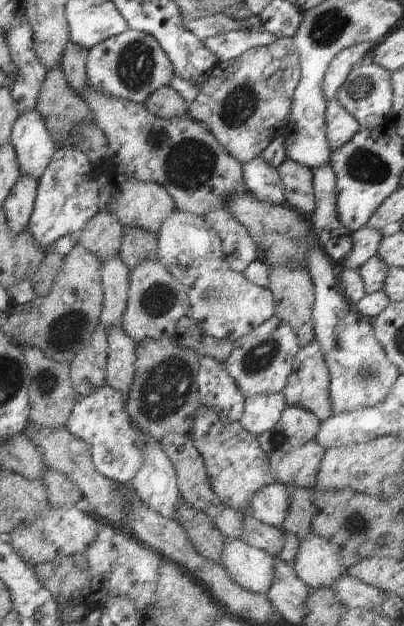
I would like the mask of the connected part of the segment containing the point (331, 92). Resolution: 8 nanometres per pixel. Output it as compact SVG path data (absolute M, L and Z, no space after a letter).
M360 43L343 49L333 58L333 61L327 66L327 71L322 81L323 95L327 101L336 98L335 92L338 91L343 83L347 80L347 76L351 73L353 65L365 55L365 53L374 49L374 43Z

